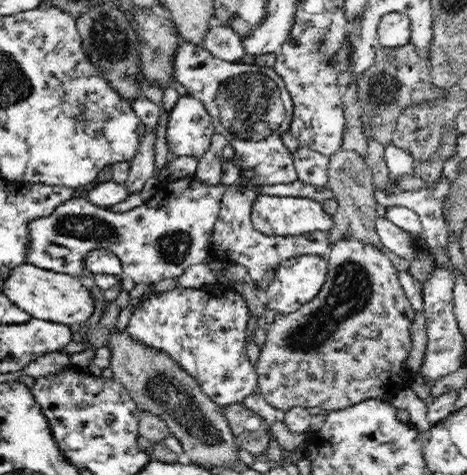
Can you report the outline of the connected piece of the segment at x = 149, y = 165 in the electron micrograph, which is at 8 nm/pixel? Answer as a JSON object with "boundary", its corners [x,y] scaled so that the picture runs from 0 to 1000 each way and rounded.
{"boundary":[[[315,269],[306,295],[302,297],[304,309],[296,326],[278,339],[278,360],[270,381],[276,411],[296,406],[306,398],[310,381],[319,373],[328,373],[332,364],[332,276],[328,269]]]}

